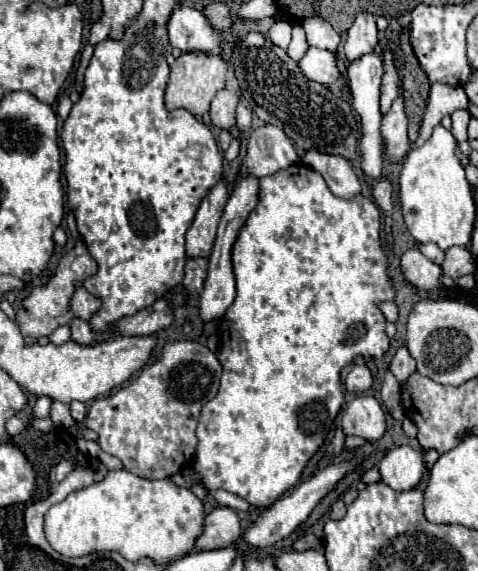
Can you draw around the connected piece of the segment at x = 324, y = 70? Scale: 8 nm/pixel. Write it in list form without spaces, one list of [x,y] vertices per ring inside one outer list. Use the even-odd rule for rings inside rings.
[[[310,47],[306,51],[306,55],[298,61],[300,69],[304,71],[304,75],[316,83],[322,83],[322,85],[330,85],[334,81],[340,79],[340,69],[338,69],[338,57],[336,53],[332,51],[326,51],[326,49],[316,49],[316,47]]]

